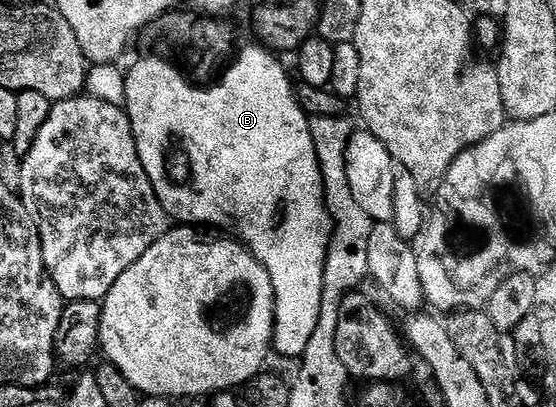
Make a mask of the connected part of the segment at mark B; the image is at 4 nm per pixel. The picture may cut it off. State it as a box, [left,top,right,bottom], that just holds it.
[124,44,332,360]

